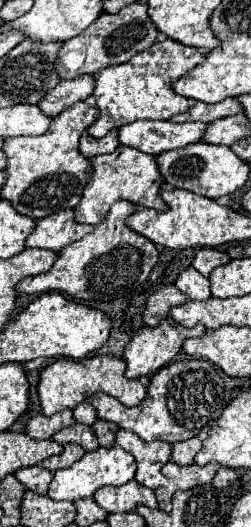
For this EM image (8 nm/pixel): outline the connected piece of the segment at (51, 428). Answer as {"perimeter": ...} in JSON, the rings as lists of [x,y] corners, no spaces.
{"perimeter":[[[60,410],[60,412],[52,414],[52,416],[38,414],[38,416],[30,418],[26,432],[28,434],[50,434],[50,438],[52,438],[58,430],[62,430],[66,426],[72,426],[72,424],[74,424],[72,410]]]}

